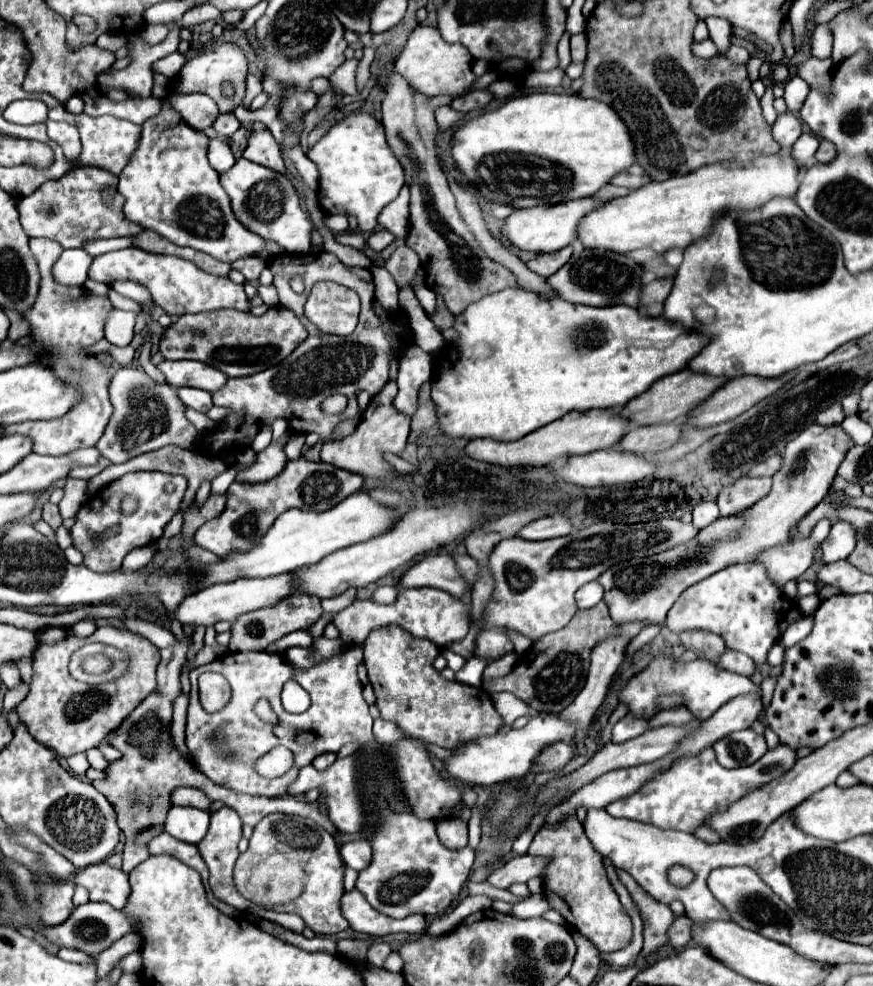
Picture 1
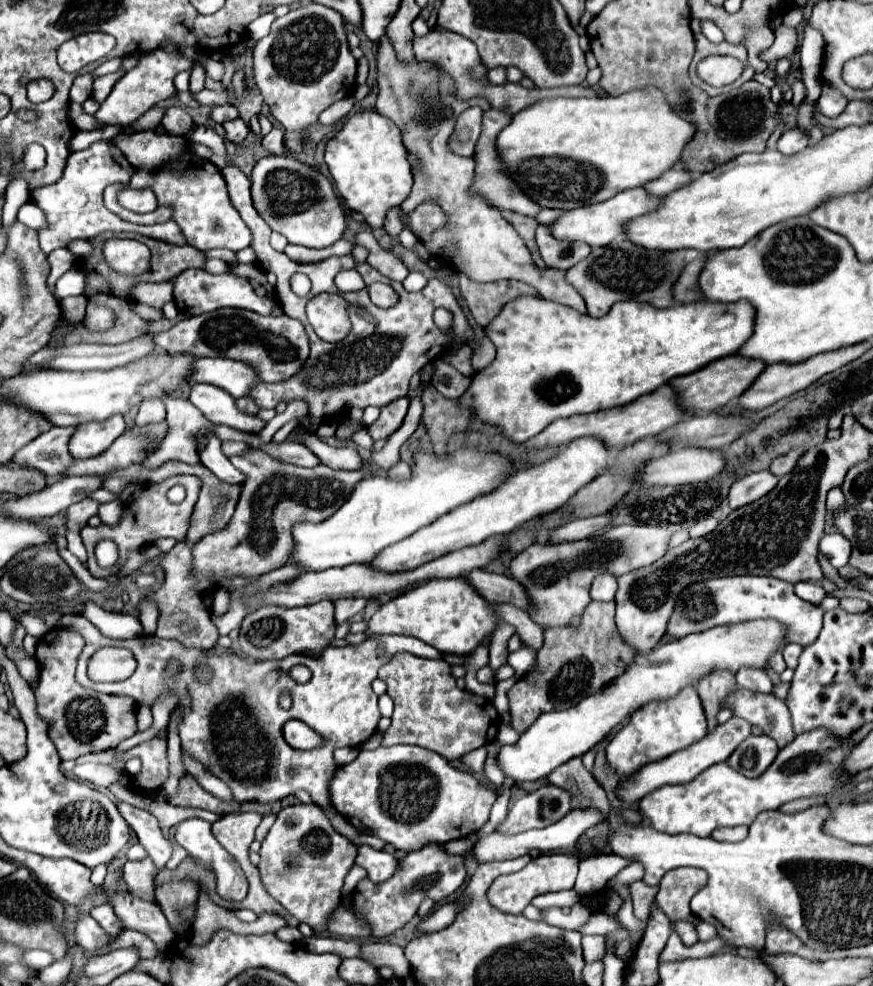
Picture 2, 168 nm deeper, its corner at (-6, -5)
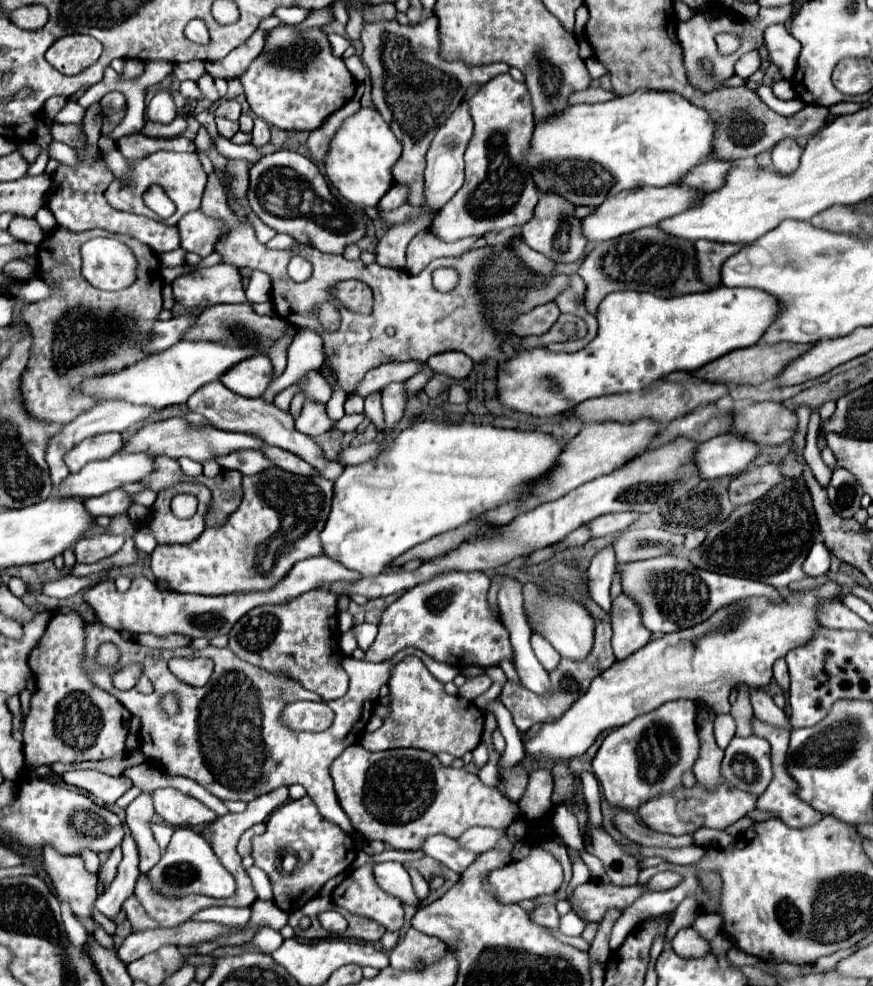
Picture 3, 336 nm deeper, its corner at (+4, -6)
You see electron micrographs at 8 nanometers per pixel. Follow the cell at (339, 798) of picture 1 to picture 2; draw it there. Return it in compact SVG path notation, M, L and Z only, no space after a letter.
M379 746L375 750L361 750L353 762L337 770L329 790L333 808L357 830L371 832L405 852L421 850L425 844L443 844L455 838L471 836L487 824L491 806L497 800L495 788L477 780L469 772L453 768L443 756L421 746Z

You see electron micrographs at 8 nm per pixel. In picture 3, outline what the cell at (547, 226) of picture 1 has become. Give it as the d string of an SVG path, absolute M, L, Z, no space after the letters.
M669 185L669 187L661 187L661 189L653 189L653 187L629 189L625 193L619 193L617 197L609 197L609 201L603 201L587 217L583 217L581 219L583 235L587 237L587 241L605 241L605 239L613 239L613 237L631 233L633 229L657 225L661 219L667 219L667 217L673 217L673 215L685 211L687 207L697 203L699 197L701 197L699 191L679 187L679 185Z

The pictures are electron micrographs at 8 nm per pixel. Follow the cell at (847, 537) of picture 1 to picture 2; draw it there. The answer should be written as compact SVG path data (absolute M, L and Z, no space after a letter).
M831 532L831 534L823 536L823 540L819 544L819 552L823 556L827 556L827 560L831 562L833 568L841 568L849 562L851 544L847 544L847 538L839 536L839 532Z

